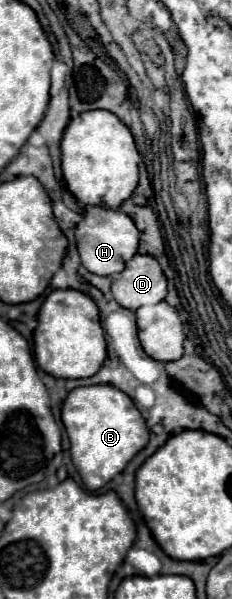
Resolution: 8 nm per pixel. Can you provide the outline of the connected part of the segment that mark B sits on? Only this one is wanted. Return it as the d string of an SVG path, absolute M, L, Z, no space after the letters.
M113 385L73 389L63 403L61 417L71 441L73 465L89 491L97 491L107 485L149 443L149 429L139 409Z

